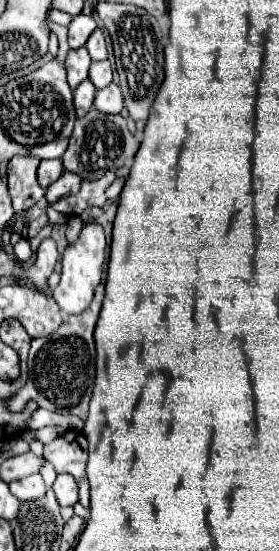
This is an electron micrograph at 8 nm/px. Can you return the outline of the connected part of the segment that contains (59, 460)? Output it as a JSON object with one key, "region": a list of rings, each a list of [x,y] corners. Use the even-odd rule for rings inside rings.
{"region":[[[66,431],[56,437],[52,443],[44,445],[44,459],[48,459],[56,473],[70,473],[74,475],[80,487],[80,503],[88,509],[90,495],[88,495],[88,479],[86,479],[86,457],[88,447],[82,441],[82,435],[76,431]]]}

